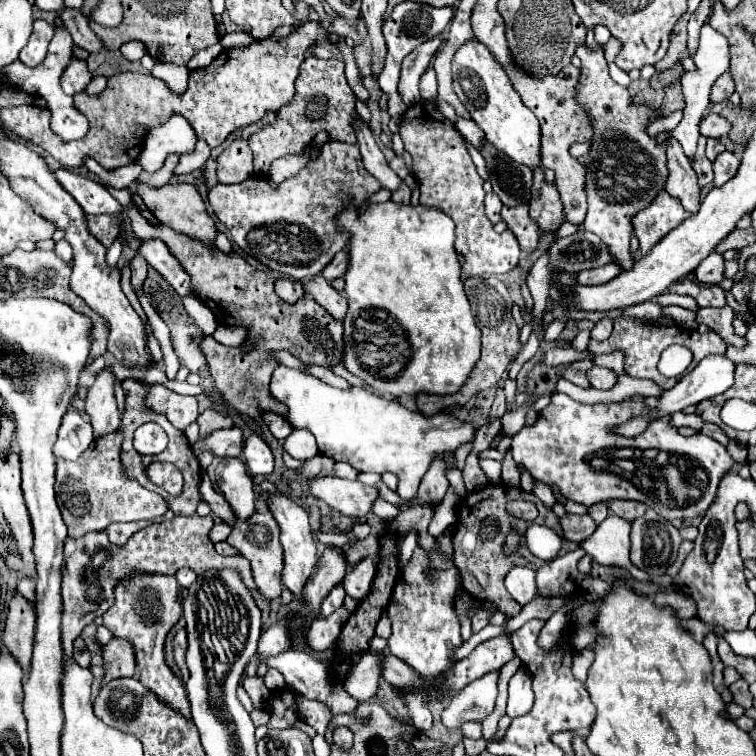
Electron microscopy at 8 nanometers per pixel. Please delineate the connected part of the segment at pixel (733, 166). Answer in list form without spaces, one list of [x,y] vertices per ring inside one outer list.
[[[720,153],[714,161],[714,185],[722,187],[726,181],[730,181],[740,165],[740,159],[734,153]]]

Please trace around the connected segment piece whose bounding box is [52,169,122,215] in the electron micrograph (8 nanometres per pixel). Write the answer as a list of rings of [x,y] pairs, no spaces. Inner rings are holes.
[[[68,169],[52,171],[58,177],[58,183],[78,201],[86,215],[100,215],[100,213],[122,213],[120,203],[96,181],[76,175]]]

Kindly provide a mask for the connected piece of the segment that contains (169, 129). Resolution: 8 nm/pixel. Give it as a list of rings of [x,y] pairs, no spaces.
[[[174,113],[162,127],[150,129],[142,153],[138,157],[140,165],[154,173],[164,165],[164,159],[170,153],[194,153],[196,147],[196,133],[188,119]]]

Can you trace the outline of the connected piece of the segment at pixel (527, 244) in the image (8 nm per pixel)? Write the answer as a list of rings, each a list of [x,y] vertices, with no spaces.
[[[516,205],[516,207],[504,207],[502,217],[508,223],[508,229],[512,229],[520,241],[520,247],[524,251],[530,251],[538,243],[538,223],[530,217],[528,205]]]

